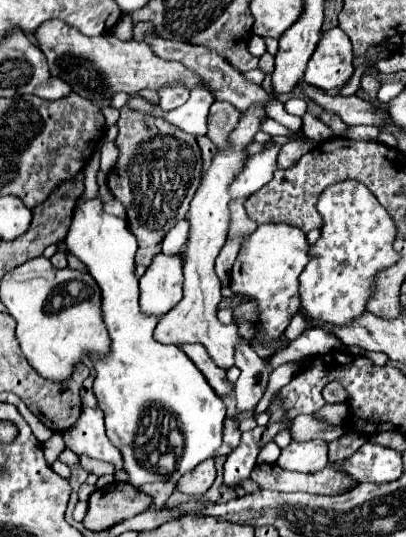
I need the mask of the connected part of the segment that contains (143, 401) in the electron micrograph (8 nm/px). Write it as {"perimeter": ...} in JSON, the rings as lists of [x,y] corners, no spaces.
{"perimeter":[[[99,198],[77,204],[71,228],[67,232],[67,248],[75,254],[95,278],[101,288],[101,310],[103,320],[109,330],[111,348],[107,354],[89,354],[95,368],[93,392],[97,406],[105,412],[105,426],[109,440],[121,450],[129,482],[157,482],[163,478],[179,480],[183,474],[191,472],[199,462],[211,458],[213,452],[221,446],[221,430],[225,420],[225,404],[213,394],[213,388],[205,382],[205,376],[193,366],[189,356],[177,346],[159,344],[153,338],[157,326],[157,316],[149,316],[139,308],[139,280],[135,276],[135,252],[137,240],[129,232],[127,222],[105,214]]]}

